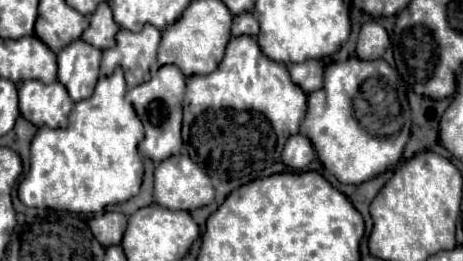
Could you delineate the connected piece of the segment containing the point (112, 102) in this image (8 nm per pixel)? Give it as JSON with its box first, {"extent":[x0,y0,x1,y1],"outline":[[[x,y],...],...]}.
{"extent":[17,67,143,213],"outline":[[[117,67],[113,75],[98,80],[89,99],[73,107],[67,129],[39,127],[31,141],[31,169],[17,189],[23,205],[97,213],[107,205],[129,201],[139,193],[143,157],[137,145],[143,139],[143,123],[125,95],[127,83],[123,69]]]}

